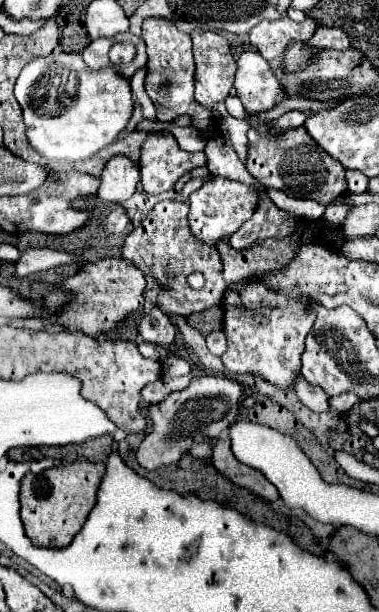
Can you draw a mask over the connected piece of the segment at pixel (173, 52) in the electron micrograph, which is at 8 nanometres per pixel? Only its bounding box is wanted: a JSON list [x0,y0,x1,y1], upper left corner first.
[141,18,213,130]

